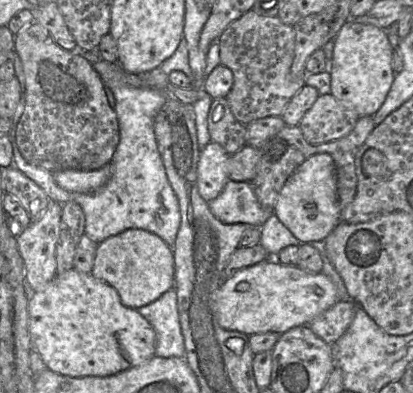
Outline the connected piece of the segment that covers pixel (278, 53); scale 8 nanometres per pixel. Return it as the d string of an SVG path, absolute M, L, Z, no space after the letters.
M250 10L233 21L221 34L218 42L220 64L229 68L234 77L226 99L235 118L247 125L257 119L281 116L292 97L305 85L305 78L293 79L290 72L295 53L294 27L284 24L278 16L262 16Z

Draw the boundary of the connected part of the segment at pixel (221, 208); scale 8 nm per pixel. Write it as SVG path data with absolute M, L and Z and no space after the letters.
M228 180L221 193L208 203L214 216L225 224L246 223L251 226L261 227L274 213L274 211L266 210L261 206L251 181Z

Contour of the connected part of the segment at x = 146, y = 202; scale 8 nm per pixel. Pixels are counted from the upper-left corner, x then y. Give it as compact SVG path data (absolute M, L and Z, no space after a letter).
M160 67L139 75L144 79L143 88L130 88L111 81L104 81L115 97L115 112L120 128L120 141L109 163L112 168L112 176L103 187L95 192L74 193L72 201L79 204L84 212L85 234L97 244L127 229L138 228L157 234L173 250L181 225L181 213L178 198L167 178L154 131L154 119L166 101L167 86L170 82L168 75Z

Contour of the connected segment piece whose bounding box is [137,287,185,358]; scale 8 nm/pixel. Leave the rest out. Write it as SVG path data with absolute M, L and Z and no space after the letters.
M175 287L163 293L154 302L137 310L156 332L155 356L185 358Z

